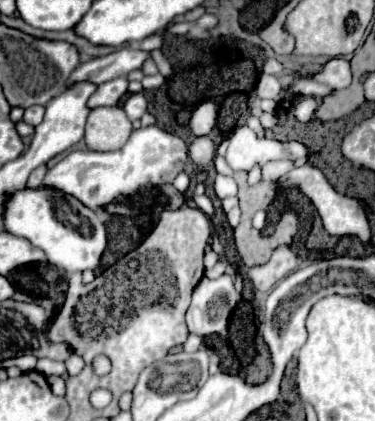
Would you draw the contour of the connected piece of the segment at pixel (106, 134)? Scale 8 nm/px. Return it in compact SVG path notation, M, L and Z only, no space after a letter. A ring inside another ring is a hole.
M120 105L96 107L88 115L84 141L90 151L116 151L132 133L132 123Z

